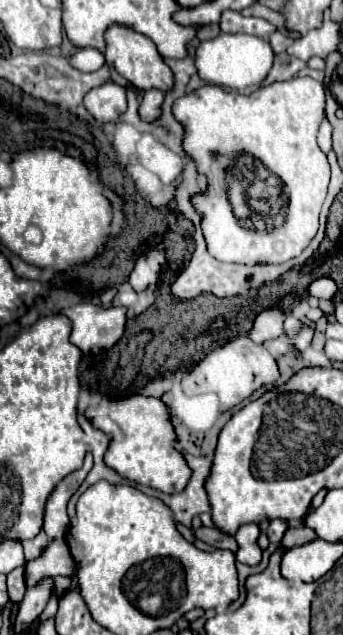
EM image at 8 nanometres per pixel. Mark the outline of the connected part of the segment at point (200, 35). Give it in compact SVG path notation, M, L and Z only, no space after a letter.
M208 24L208 26L202 26L196 30L196 38L198 40L210 40L210 38L216 38L220 34L220 26L218 24Z

